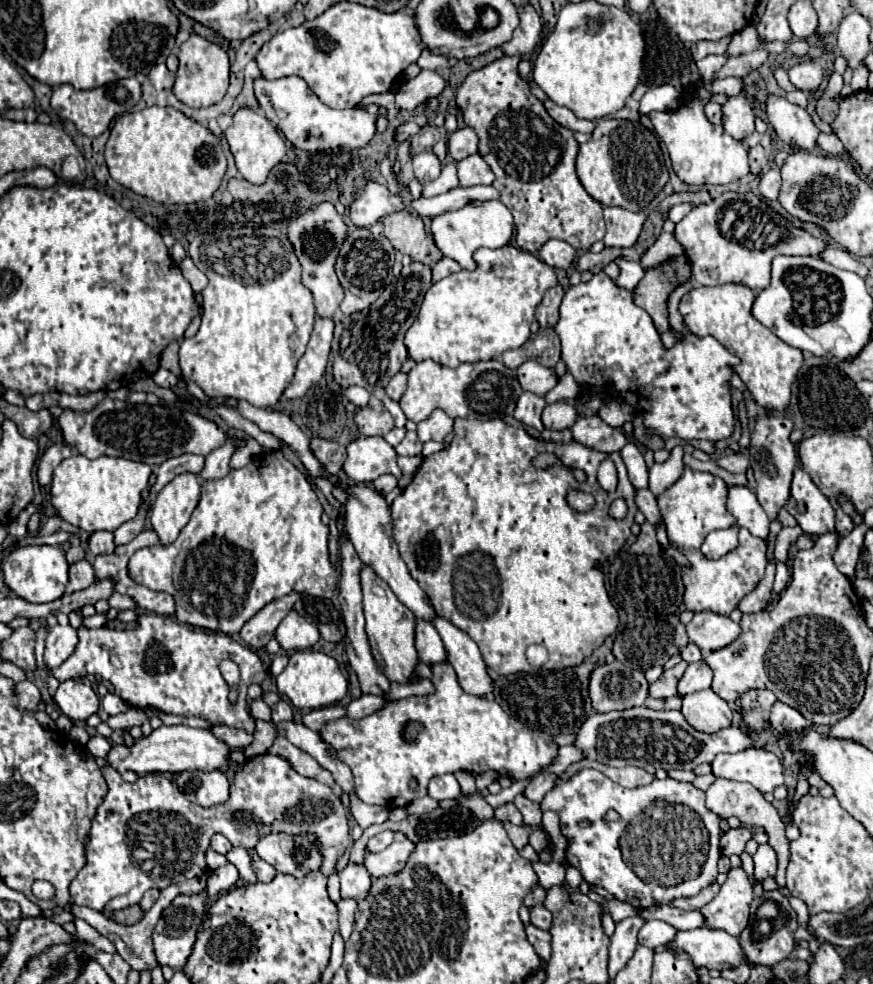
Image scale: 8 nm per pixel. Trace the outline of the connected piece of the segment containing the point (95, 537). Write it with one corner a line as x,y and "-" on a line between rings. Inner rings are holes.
94,532
88,540
92,554
112,554
114,552
114,536
112,532

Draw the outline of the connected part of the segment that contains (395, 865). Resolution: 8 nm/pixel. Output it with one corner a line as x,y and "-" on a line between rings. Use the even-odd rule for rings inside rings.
406,838
404,842
392,842
382,852
376,852
376,854
366,852
366,862
364,864
366,864
372,878
398,874
406,866
412,852
414,852
414,842
410,842

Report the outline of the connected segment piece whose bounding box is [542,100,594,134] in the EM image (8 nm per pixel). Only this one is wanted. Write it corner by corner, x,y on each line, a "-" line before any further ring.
544,100
542,104
544,104
546,112
548,112
560,126
564,126
564,128
568,128
568,130
572,130
572,132
588,132
588,134
594,130
594,122
576,118
574,112
568,110
568,108
558,106
558,104
554,104
552,100

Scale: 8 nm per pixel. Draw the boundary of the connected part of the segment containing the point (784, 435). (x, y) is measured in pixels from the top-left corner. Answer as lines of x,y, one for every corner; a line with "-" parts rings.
760,416
754,422
748,446
748,460
756,478
756,498
770,520
776,518
778,510
788,502
790,480
796,468
796,448
790,442
790,432
794,422
788,416

